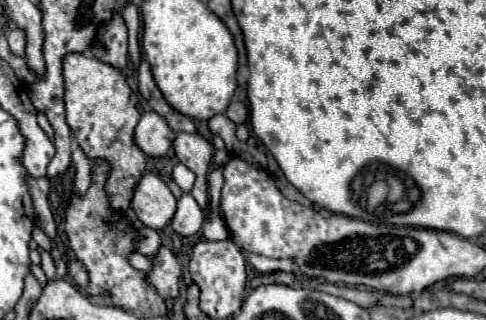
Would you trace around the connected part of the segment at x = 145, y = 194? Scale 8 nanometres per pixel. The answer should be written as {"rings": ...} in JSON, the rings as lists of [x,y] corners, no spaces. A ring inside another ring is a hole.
{"rings":[[[146,173],[136,185],[132,209],[144,227],[162,231],[174,217],[176,197],[158,175]]]}

